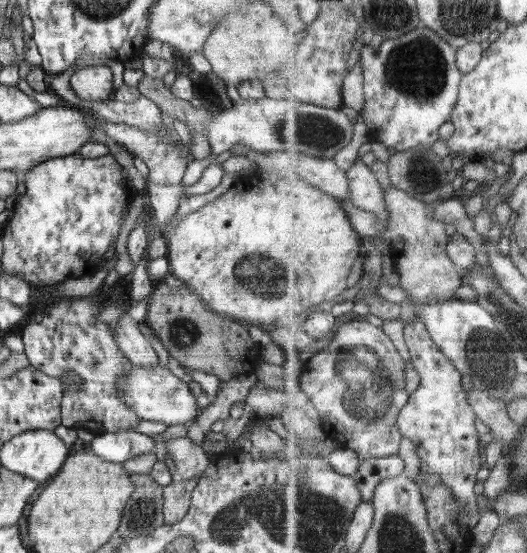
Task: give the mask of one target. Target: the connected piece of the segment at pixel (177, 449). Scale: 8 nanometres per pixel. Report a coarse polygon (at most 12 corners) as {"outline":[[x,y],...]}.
{"outline":[[186,436],[166,440],[176,476],[201,478],[210,465],[206,445]]}

